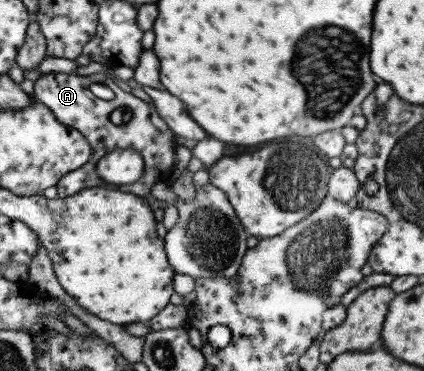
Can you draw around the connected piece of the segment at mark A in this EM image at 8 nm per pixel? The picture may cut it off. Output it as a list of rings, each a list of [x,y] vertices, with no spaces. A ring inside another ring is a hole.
[[[50,72],[41,75],[39,79],[33,81],[33,96],[36,100],[45,104],[55,116],[58,122],[64,126],[77,130],[87,140],[90,145],[90,158],[76,170],[71,170],[68,174],[64,174],[55,184],[57,196],[66,198],[71,194],[76,194],[79,190],[90,187],[112,188],[112,190],[126,190],[132,192],[136,196],[144,196],[148,192],[148,188],[155,182],[163,182],[166,184],[168,176],[170,176],[170,166],[172,164],[172,152],[176,145],[172,143],[173,132],[166,126],[166,123],[158,116],[155,106],[152,103],[146,103],[132,93],[122,91],[115,83],[110,80],[110,90],[114,93],[111,100],[101,100],[88,89],[93,82],[102,84],[106,80],[107,75],[103,73],[94,73],[91,75],[80,76],[78,74],[68,75],[64,73]],[[114,108],[128,108],[130,110],[130,118],[127,122],[120,125],[113,124],[108,119],[110,112]],[[118,148],[126,148],[135,150],[144,163],[144,168],[140,178],[130,184],[115,185],[102,180],[97,175],[96,163],[106,156],[109,152]]]

